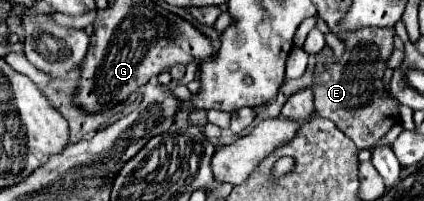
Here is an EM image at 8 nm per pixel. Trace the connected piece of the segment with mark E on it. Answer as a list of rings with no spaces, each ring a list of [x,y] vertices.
[[[366,27],[356,33],[344,35],[346,53],[342,59],[332,59],[326,71],[314,83],[314,107],[320,117],[326,117],[344,131],[358,149],[370,149],[382,135],[400,123],[400,103],[388,93],[384,83],[388,71],[388,59],[394,51],[394,29]]]

